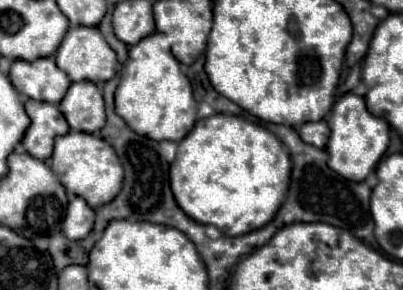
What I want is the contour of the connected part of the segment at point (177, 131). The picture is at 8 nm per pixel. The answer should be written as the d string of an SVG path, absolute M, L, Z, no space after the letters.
M153 33L129 49L129 59L121 73L121 83L115 91L115 111L125 123L153 141L181 141L197 119L197 103L191 83L181 73L179 61L171 53L171 43L163 33Z

